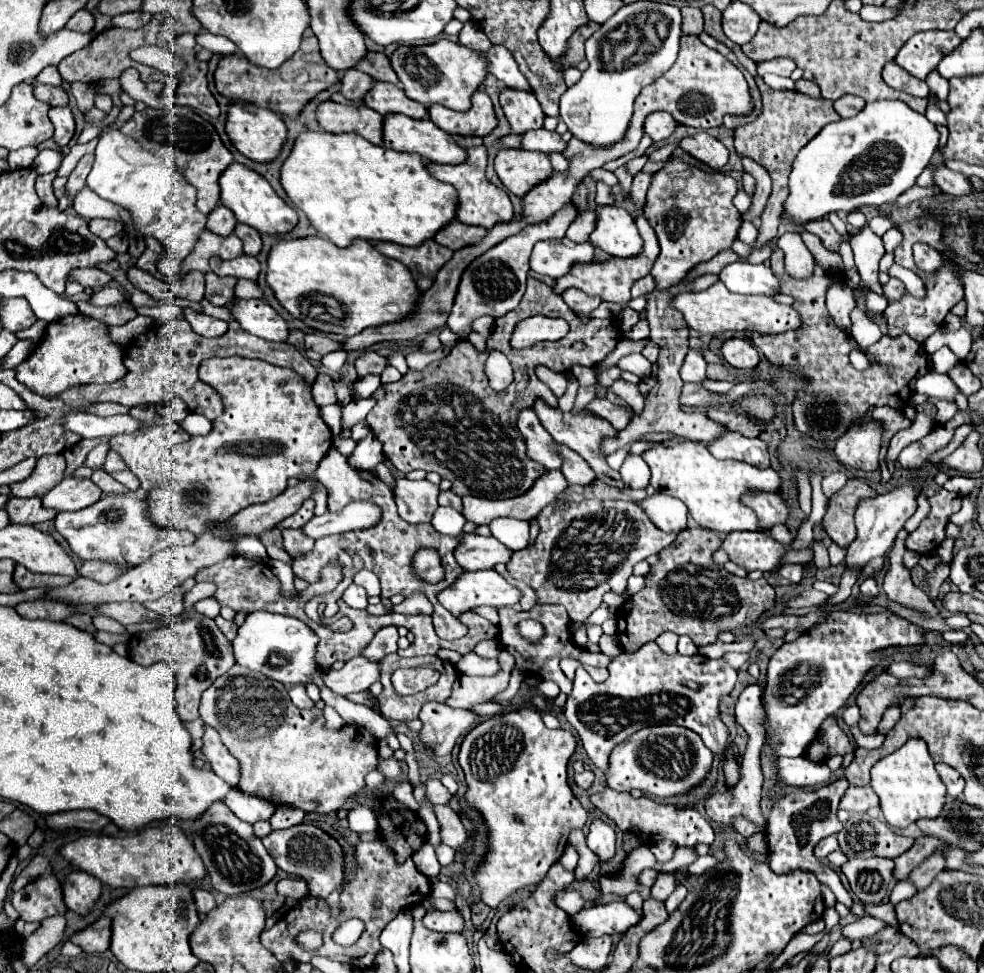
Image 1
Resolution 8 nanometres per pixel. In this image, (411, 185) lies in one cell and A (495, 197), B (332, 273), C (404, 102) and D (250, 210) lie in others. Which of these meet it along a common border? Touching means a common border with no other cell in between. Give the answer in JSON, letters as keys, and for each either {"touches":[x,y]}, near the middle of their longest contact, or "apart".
{"A":{"touches":[445,183]},"B":{"touches":[343,246]},"C":"apart","D":{"touches":[294,208]}}

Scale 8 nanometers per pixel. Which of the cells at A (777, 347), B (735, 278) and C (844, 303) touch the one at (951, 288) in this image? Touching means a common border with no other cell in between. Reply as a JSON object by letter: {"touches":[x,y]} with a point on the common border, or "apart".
{"A":{"touches":[912,338]},"B":"apart","C":"apart"}

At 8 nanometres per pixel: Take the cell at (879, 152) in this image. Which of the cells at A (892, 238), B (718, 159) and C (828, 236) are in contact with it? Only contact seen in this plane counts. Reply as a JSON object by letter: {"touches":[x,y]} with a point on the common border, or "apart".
{"A":"apart","B":"apart","C":{"touches":[815,220]}}

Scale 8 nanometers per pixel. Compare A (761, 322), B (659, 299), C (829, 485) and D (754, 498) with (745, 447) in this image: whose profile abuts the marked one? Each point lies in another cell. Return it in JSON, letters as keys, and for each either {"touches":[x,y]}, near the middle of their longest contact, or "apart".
{"A":"apart","B":{"touches":[716,437]},"C":"apart","D":"apart"}

